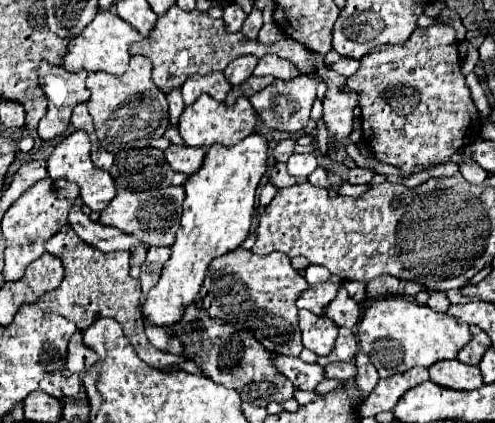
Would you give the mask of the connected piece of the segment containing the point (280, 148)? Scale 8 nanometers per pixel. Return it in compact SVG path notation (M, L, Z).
M281 140L273 150L273 158L277 162L287 162L287 158L293 154L293 146L295 146L295 140Z

